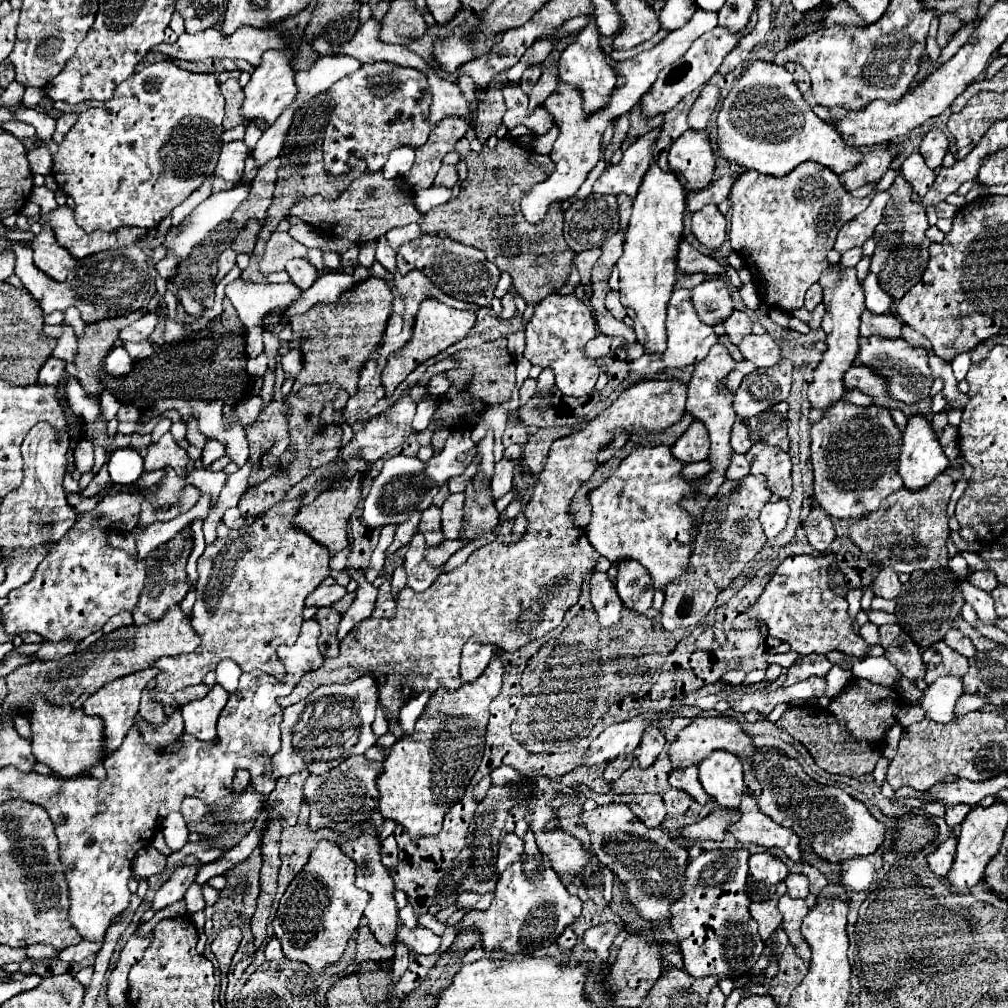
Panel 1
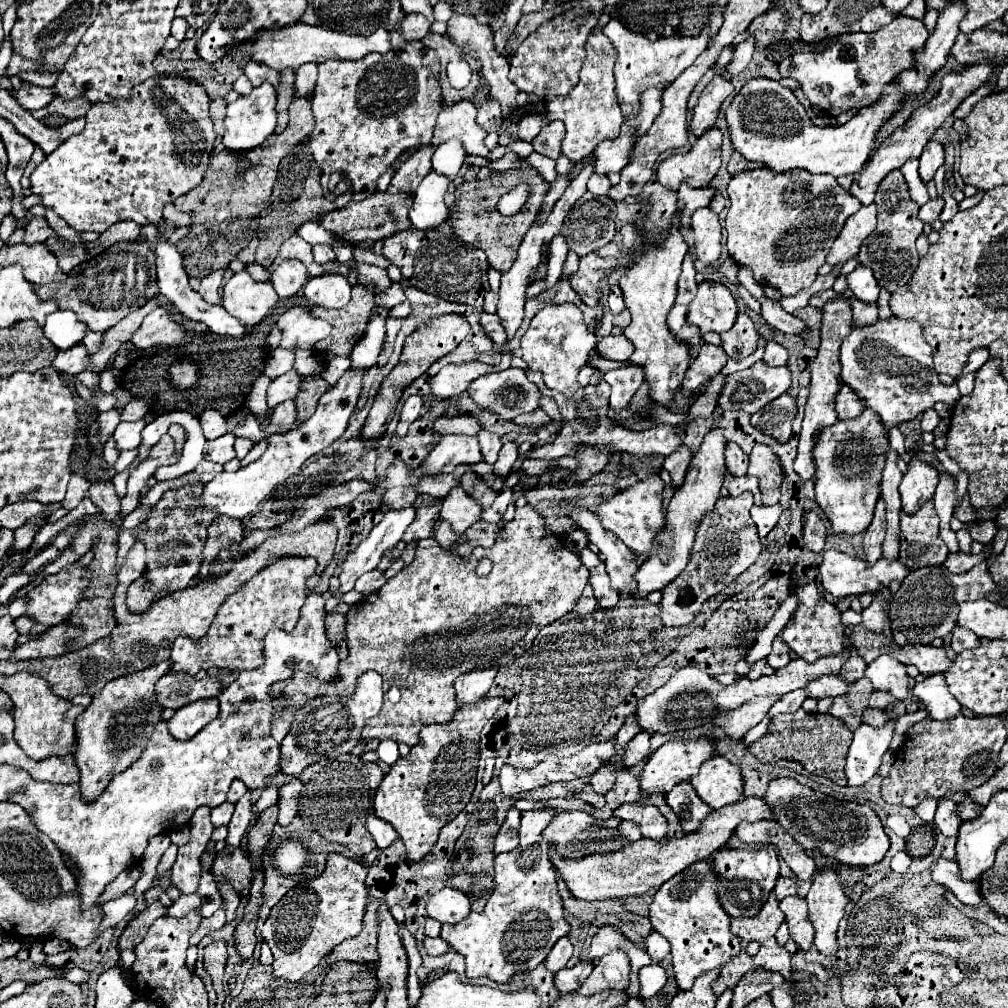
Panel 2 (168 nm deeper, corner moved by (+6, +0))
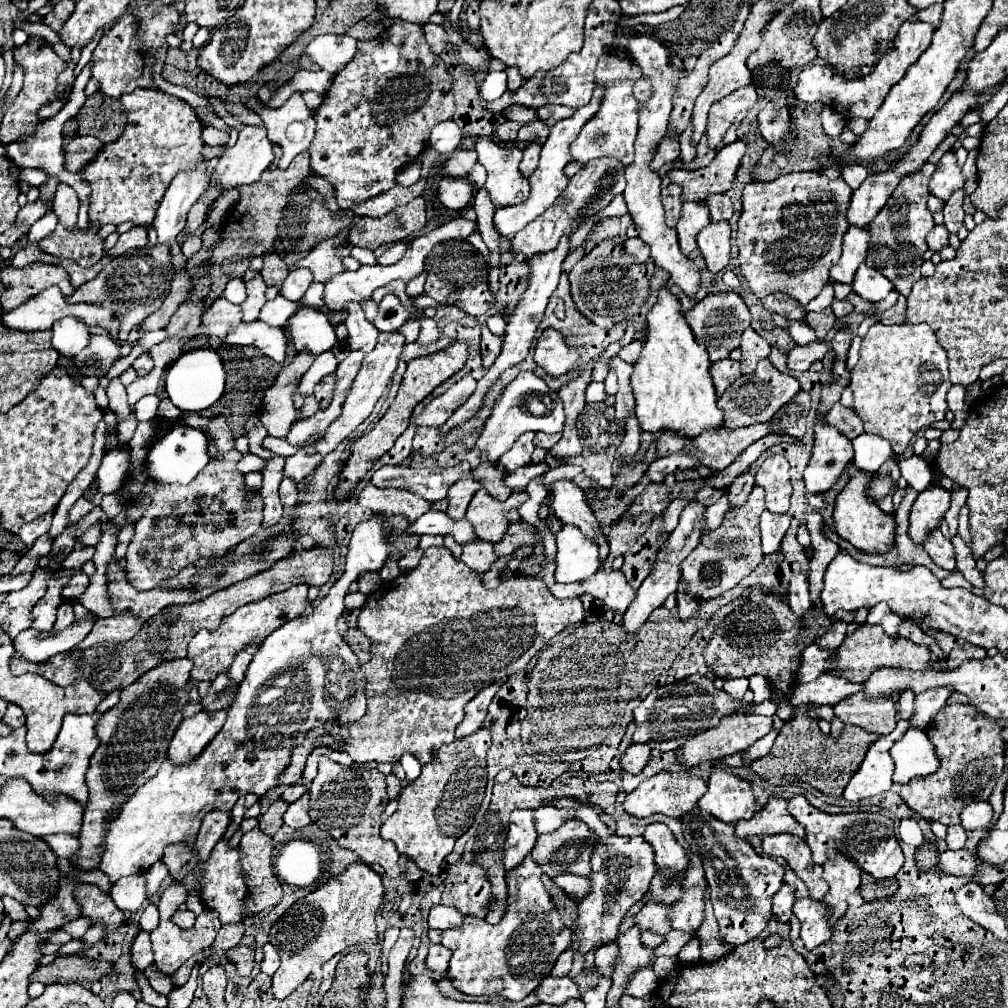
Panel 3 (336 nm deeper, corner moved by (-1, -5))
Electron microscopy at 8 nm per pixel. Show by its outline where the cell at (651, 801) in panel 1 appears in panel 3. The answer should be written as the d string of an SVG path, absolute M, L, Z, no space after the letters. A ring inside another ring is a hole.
M650 824L644 832L644 838L652 844L656 852L658 870L670 870L672 874L680 874L690 866L686 850L676 842L674 834L670 834L664 824Z

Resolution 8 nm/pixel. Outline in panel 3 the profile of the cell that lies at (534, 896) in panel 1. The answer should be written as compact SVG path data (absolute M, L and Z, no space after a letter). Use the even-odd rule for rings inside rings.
M528 856L522 862L522 866L506 872L506 882L508 882L510 894L508 894L506 914L500 920L500 924L492 926L486 920L466 916L460 928L442 932L442 946L452 950L448 976L456 990L460 990L468 996L502 996L506 1000L520 1002L540 986L542 978L550 976L550 970L554 968L558 956L570 948L572 934L570 934L570 928L566 928L562 924L560 914L558 914L550 894L546 892L546 888L540 882L540 876L542 876L542 870L532 860L532 856Z

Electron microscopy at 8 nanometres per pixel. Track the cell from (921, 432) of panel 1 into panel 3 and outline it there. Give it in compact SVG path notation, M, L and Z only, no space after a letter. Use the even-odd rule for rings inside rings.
M930 486L918 494L910 512L910 538L922 544L932 530L940 526L946 510L950 508L950 490L940 486Z

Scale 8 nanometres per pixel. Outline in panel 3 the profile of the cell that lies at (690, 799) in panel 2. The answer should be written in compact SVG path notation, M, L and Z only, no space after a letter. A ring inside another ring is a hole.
M698 806L682 818L682 828L690 850L702 858L722 942L740 946L754 940L772 918L772 896L784 884L784 868L770 856L758 856L746 840L734 834L734 826L702 814Z

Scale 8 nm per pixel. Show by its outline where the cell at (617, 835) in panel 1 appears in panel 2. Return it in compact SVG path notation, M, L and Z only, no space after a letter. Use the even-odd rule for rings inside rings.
M571 811L571 813L559 813L549 827L545 829L545 837L551 845L557 845L557 851L561 857L569 857L569 859L579 859L585 857L589 853L613 853L619 851L627 845L627 841L623 841L623 837L619 835L619 819L611 817L611 819L597 819L585 811Z

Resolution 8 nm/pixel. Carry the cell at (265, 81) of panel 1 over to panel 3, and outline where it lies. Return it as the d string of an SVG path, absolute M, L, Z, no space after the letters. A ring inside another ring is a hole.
M246 126L238 134L238 142L220 156L210 186L218 186L220 194L224 194L242 184L254 184L272 160L272 142L266 138L266 128Z

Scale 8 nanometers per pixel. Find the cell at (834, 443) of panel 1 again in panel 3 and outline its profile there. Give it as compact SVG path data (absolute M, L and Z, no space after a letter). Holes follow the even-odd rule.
M854 470L850 472L850 482L838 494L836 508L834 508L834 526L840 538L848 540L854 548L866 554L884 554L894 548L894 534L896 534L896 520L894 514L882 512L876 504L866 498L866 484L870 482L872 474Z

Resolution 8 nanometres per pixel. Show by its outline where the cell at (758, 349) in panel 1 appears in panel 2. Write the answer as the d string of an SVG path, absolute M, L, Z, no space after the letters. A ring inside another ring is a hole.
M767 341L765 353L763 353L763 363L777 367L777 365L785 365L785 361L787 361L787 349L775 341Z

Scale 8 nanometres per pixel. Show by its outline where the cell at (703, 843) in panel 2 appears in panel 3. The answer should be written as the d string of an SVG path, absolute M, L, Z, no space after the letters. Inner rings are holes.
M772 798L762 812L756 812L752 820L742 820L736 824L736 834L740 838L748 836L774 836L774 834L792 834L798 838L806 838L804 826L794 820L788 812L788 804L784 798Z

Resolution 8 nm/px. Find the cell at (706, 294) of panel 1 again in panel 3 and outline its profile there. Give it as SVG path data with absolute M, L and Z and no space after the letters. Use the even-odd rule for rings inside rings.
M736 292L708 294L704 300L696 302L688 312L684 312L684 318L690 324L696 340L708 350L712 362L728 358L728 354L740 346L740 336L750 326L752 320L748 306Z

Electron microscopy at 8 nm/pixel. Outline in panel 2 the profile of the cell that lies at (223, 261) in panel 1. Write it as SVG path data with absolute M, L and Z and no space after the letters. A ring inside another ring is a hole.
M217 269L217 271L209 273L209 275L201 281L199 295L201 295L207 303L221 303L221 297L219 297L219 287L221 287L221 283L223 283L225 271L227 271L227 269Z

